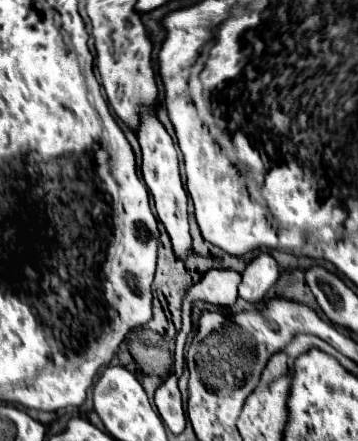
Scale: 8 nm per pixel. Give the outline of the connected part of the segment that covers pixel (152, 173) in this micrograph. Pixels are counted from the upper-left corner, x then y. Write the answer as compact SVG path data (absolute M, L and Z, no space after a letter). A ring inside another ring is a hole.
M145 115L141 119L137 139L139 139L139 145L141 145L141 153L143 153L143 163L141 163L143 181L147 185L149 195L155 201L157 217L165 225L165 229L171 237L175 255L185 257L191 251L191 235L189 235L187 191L185 191L185 187L181 183L181 177L179 177L179 155L177 155L175 143L173 143L173 139L169 137L169 133L165 131L165 127L161 125L161 121L155 115Z

